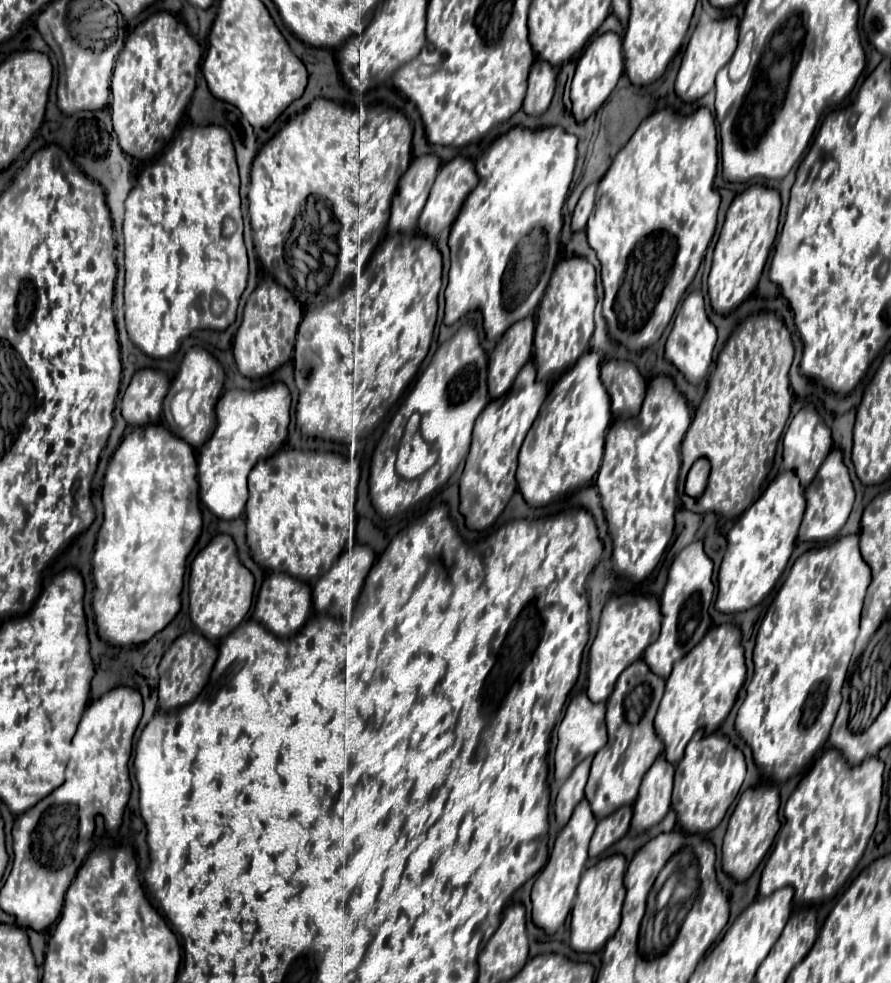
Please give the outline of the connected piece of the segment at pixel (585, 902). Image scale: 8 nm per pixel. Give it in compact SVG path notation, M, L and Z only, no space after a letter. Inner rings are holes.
M614 854L602 858L598 864L584 870L582 880L578 884L578 894L572 908L572 924L570 924L570 946L576 952L596 952L604 948L606 940L614 936L620 926L620 910L624 902L626 888L622 884L626 872L626 858L622 854Z

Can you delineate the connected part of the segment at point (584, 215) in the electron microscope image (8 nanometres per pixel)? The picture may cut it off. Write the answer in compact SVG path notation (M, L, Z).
M596 182L588 184L580 196L580 200L572 212L572 230L584 230L586 228L588 216L590 216L592 206L594 206L594 194L596 194Z

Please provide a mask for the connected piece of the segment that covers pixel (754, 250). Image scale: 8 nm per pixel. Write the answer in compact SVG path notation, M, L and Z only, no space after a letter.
M750 186L732 200L726 212L724 226L720 230L718 244L714 248L712 270L708 276L708 296L712 308L718 314L728 314L756 290L758 278L762 274L768 252L776 238L778 216L780 216L780 194L774 188Z

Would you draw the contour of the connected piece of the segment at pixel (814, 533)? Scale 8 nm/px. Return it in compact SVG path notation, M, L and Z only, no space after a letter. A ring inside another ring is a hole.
M834 448L830 452L830 456L826 456L826 464L822 464L822 468L818 470L814 484L810 484L810 488L806 488L806 512L804 512L804 520L802 520L798 538L800 540L830 540L830 538L834 538L840 532L840 528L846 524L852 504L854 504L852 480L850 480L846 464L842 460L842 450Z

